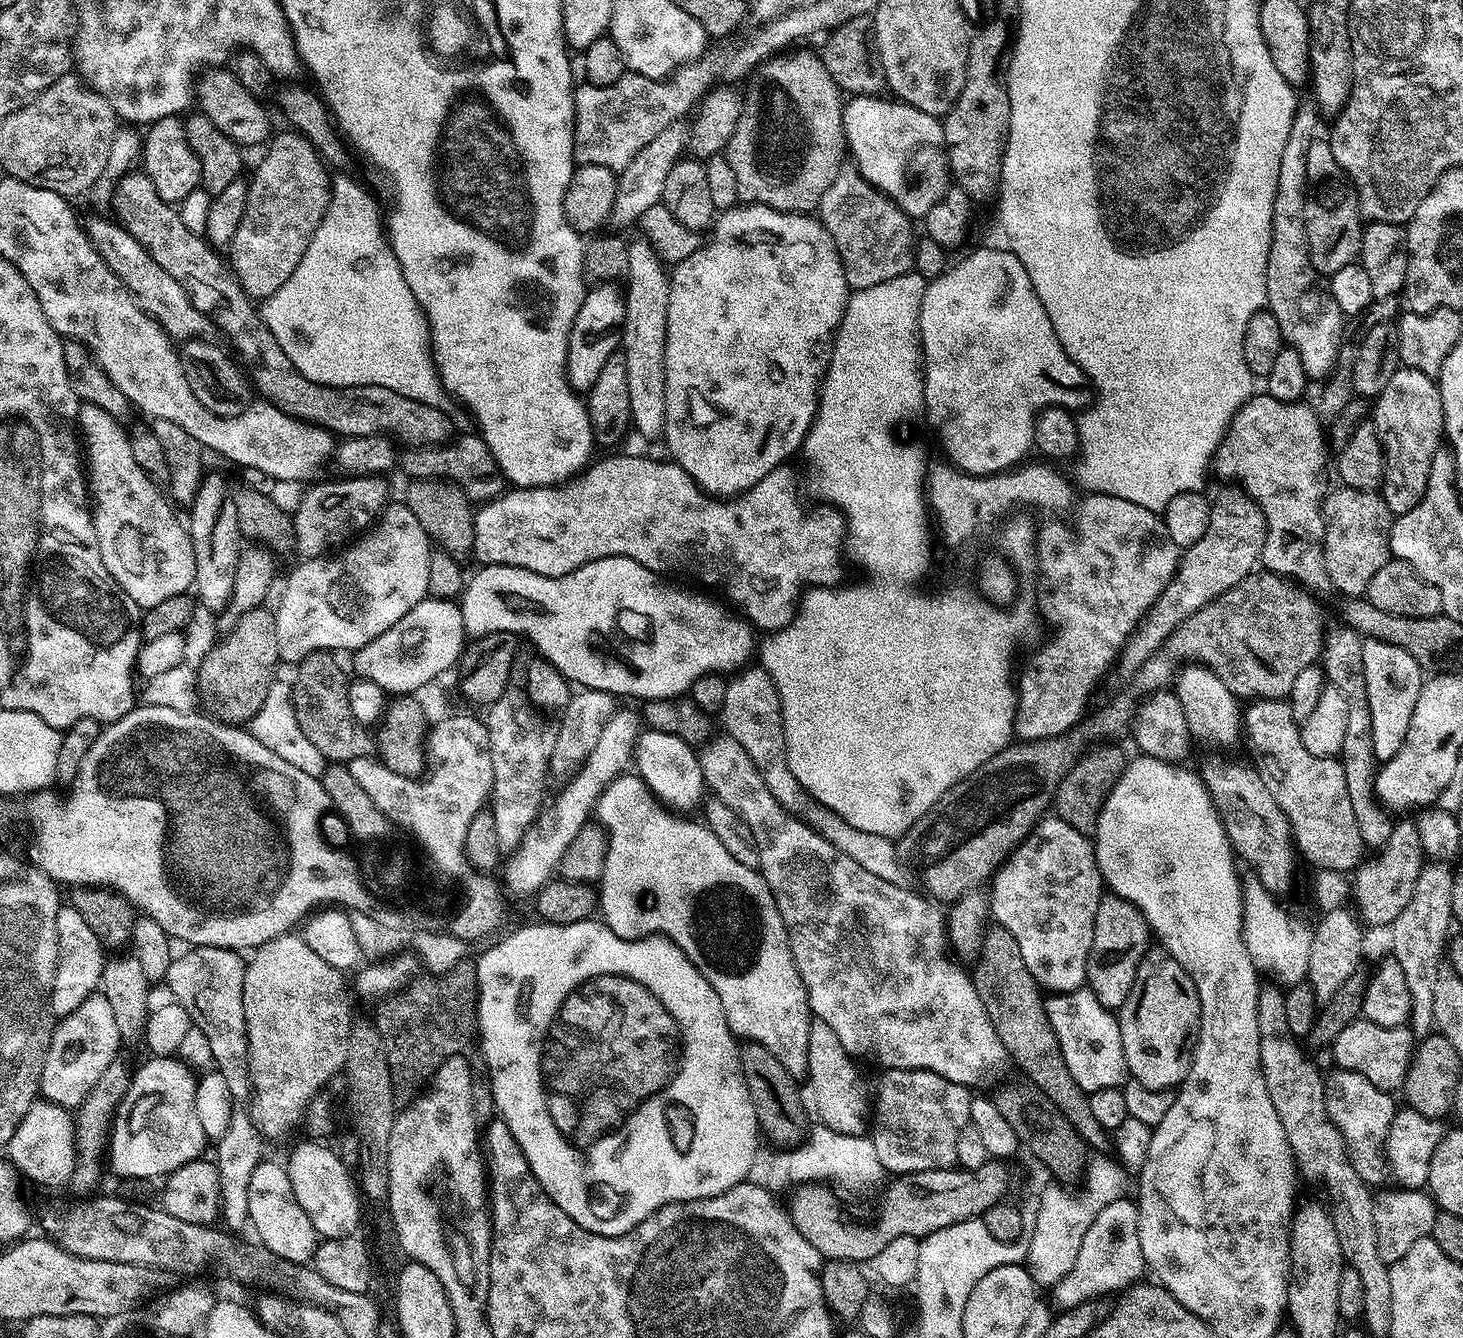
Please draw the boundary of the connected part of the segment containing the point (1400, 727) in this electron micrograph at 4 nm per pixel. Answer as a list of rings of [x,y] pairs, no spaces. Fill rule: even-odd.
[[[1371,638],[1364,640],[1362,666],[1366,678],[1366,698],[1370,704],[1372,745],[1377,761],[1383,762],[1394,758],[1394,754],[1402,750],[1406,730],[1410,730],[1410,714],[1414,714],[1414,702],[1418,702],[1422,687],[1422,669],[1404,648]]]

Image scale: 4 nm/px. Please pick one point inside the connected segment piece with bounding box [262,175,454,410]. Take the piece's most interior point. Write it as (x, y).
(346, 318)

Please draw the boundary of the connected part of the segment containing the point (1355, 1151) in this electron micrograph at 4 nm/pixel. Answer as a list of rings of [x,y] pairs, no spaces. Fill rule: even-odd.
[[[1336,1070],[1333,1073],[1332,1077],[1330,1075],[1327,1077],[1324,1090],[1328,1118],[1334,1122],[1334,1126],[1338,1126],[1342,1138],[1347,1142],[1348,1153],[1351,1154],[1354,1162],[1354,1170],[1358,1170],[1358,1178],[1362,1178],[1369,1186],[1377,1186],[1376,1184],[1382,1183],[1390,1176],[1390,1161],[1386,1155],[1386,1145],[1390,1134],[1390,1122],[1394,1122],[1398,1104],[1392,1101],[1394,1099],[1393,1093],[1384,1092],[1378,1086],[1366,1082],[1366,1078],[1362,1078],[1357,1072]]]

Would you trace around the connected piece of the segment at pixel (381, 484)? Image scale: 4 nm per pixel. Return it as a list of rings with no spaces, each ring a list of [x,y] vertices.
[[[383,475],[336,479],[338,480],[328,480],[325,484],[314,485],[301,498],[300,505],[297,506],[296,512],[294,511],[292,525],[296,535],[295,551],[301,552],[301,557],[322,556],[329,550],[351,541],[357,534],[363,533],[390,503],[388,484],[384,481]]]

